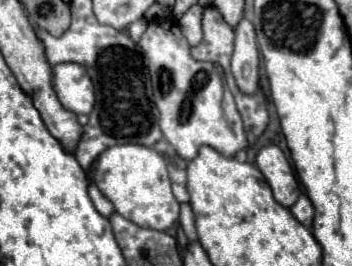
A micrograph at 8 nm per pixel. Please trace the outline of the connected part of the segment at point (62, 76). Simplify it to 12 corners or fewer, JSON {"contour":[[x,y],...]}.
{"contour":[[77,63],[53,67],[53,89],[67,111],[91,113],[93,83]]}

